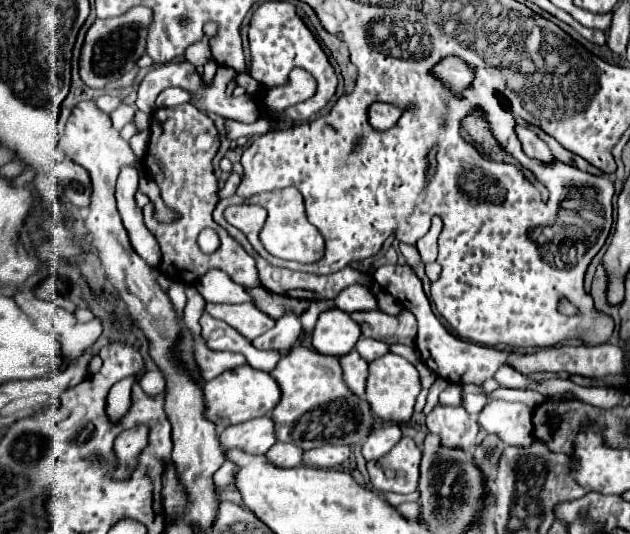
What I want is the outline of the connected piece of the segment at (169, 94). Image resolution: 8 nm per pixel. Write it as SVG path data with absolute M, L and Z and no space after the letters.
M166 88L158 98L156 106L158 108L168 108L168 106L180 106L180 104L192 104L196 96L190 90L184 88Z

